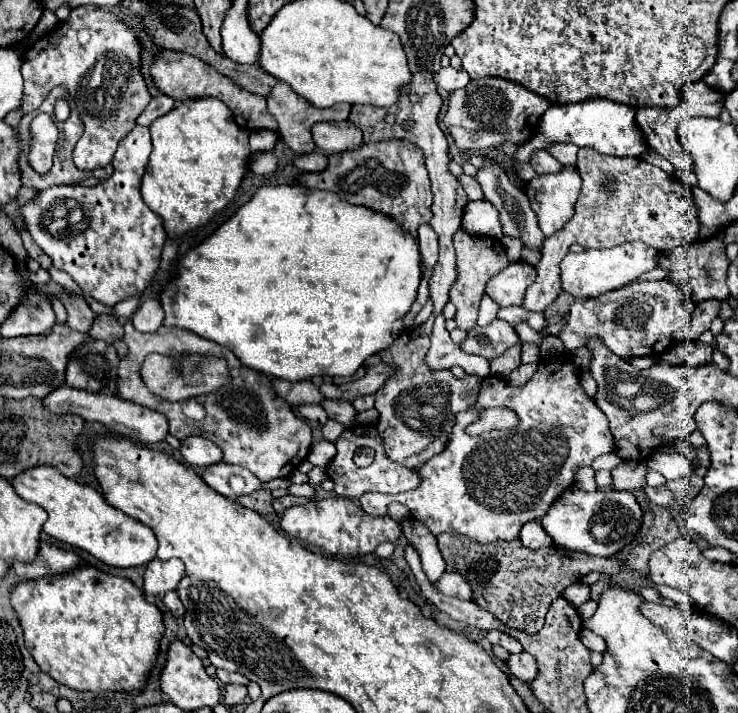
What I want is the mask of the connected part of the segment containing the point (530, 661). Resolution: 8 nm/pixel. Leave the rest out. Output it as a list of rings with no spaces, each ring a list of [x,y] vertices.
[[[519,652],[519,654],[511,654],[509,660],[507,660],[507,666],[509,666],[509,672],[513,676],[517,676],[519,680],[525,680],[525,682],[531,682],[535,676],[537,676],[537,664],[535,664],[535,658],[527,652]]]

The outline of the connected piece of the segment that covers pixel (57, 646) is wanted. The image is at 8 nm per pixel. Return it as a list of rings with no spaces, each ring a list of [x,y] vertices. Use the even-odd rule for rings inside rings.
[[[81,566],[53,578],[21,582],[11,590],[11,604],[19,616],[25,648],[31,652],[39,668],[63,686],[79,692],[141,692],[149,672],[157,664],[159,642],[165,632],[161,610],[147,602],[145,594],[127,578],[101,572],[95,566]]]

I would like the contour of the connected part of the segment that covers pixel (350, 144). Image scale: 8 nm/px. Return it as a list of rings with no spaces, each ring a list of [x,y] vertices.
[[[349,120],[345,122],[319,122],[313,126],[313,140],[325,154],[337,154],[343,150],[357,148],[363,138],[361,130]]]

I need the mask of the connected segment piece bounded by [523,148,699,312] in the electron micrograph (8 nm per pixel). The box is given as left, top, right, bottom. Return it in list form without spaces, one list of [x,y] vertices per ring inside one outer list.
[[[593,148],[579,150],[577,170],[583,178],[583,186],[575,202],[575,214],[543,244],[543,256],[535,266],[537,280],[527,288],[523,300],[523,308],[527,312],[543,312],[545,306],[557,298],[561,292],[559,262],[577,240],[583,240],[585,248],[611,248],[623,242],[641,240],[657,252],[667,252],[675,246],[687,246],[699,236],[697,206],[691,188],[683,184],[683,192],[677,176],[669,176],[641,158],[607,156]]]

